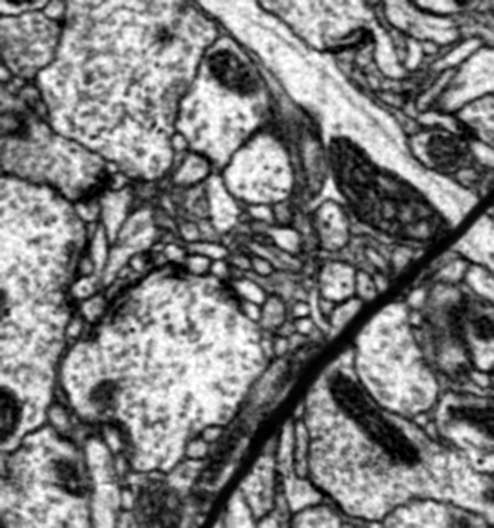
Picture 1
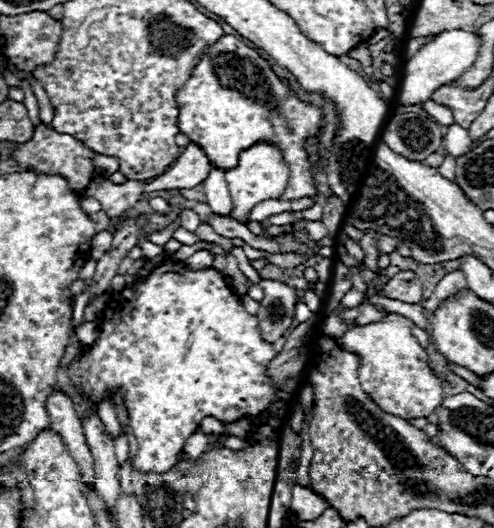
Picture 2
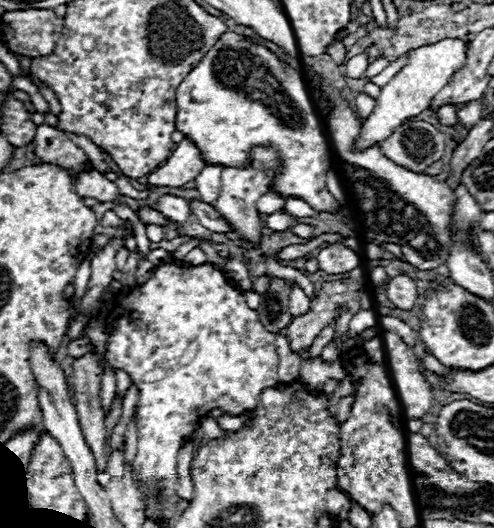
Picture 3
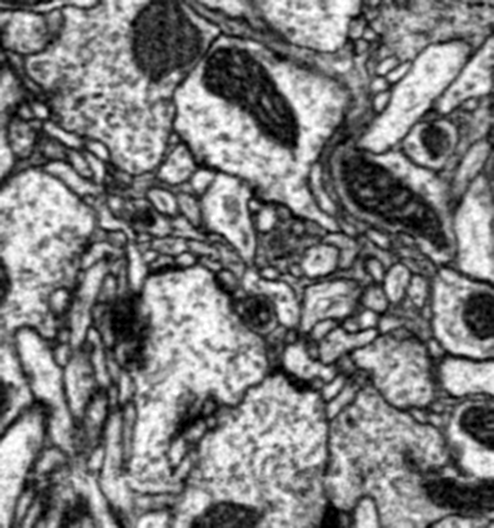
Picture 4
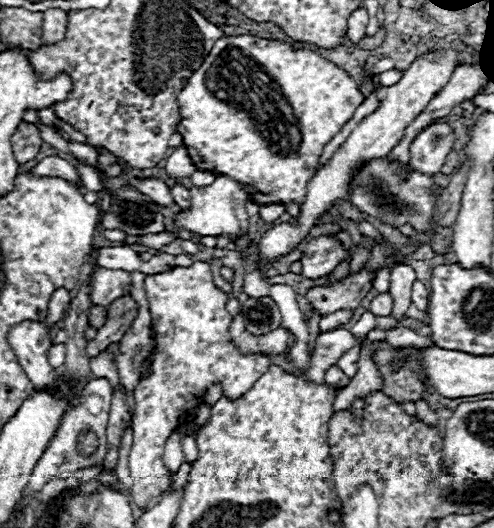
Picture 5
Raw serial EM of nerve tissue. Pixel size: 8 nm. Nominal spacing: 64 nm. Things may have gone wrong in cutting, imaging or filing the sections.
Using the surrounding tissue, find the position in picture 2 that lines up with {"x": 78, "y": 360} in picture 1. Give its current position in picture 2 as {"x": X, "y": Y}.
{"x": 78, "y": 356}

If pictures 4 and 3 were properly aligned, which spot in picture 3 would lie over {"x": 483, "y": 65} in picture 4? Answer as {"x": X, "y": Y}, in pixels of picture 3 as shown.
{"x": 469, "y": 69}

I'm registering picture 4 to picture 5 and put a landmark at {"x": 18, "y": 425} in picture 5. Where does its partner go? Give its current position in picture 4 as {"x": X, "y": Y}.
{"x": 18, "y": 425}

